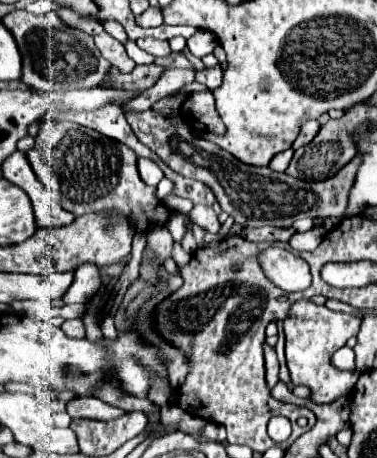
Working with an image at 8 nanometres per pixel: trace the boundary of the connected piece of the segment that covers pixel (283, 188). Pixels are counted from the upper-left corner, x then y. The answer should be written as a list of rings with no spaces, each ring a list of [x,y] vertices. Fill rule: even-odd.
[[[124,111],[136,137],[150,147],[170,169],[184,177],[194,177],[204,181],[214,189],[218,203],[224,213],[228,213],[242,227],[290,227],[296,219],[324,219],[342,217],[346,209],[346,193],[354,183],[354,173],[358,171],[360,157],[354,157],[344,169],[324,181],[300,181],[286,173],[274,173],[268,167],[252,167],[238,161],[234,155],[226,153],[218,145],[192,135],[192,129],[184,125],[180,117],[162,119],[156,111]]]

